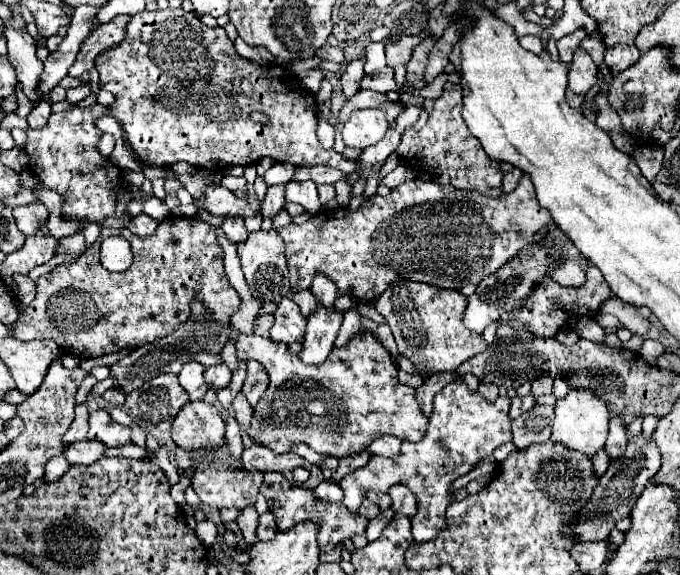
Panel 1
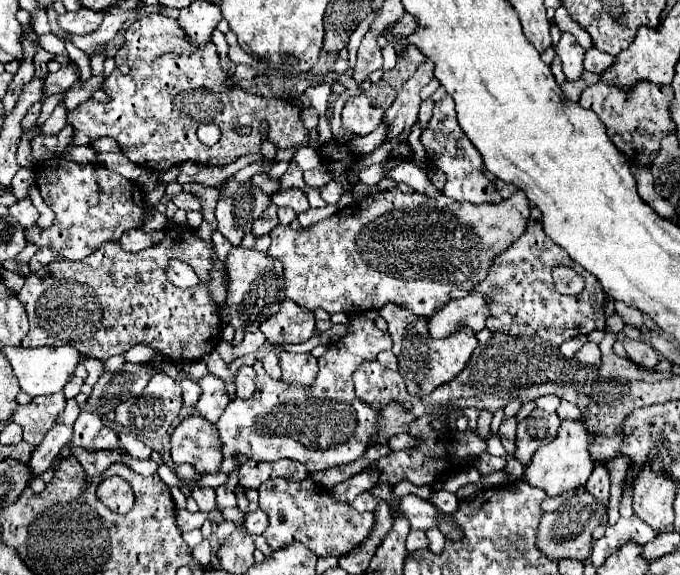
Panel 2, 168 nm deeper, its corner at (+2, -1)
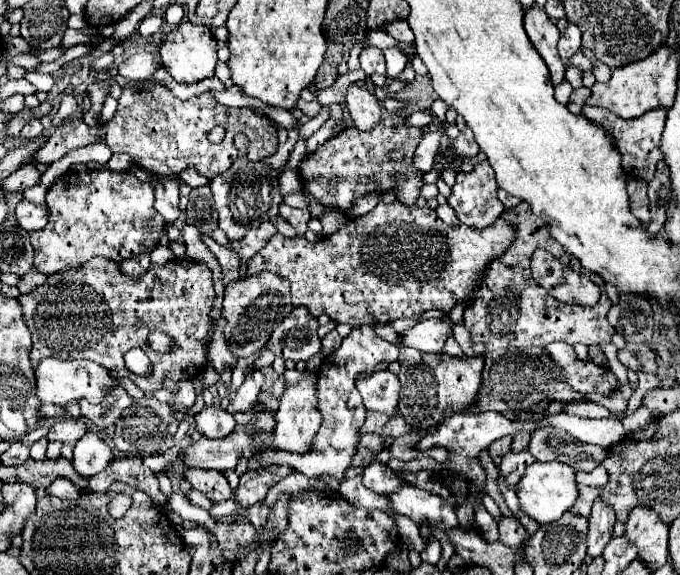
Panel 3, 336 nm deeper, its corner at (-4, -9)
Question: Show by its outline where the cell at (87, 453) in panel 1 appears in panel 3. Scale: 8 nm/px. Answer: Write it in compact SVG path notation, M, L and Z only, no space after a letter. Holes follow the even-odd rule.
M141 457L113 459L101 473L97 473L97 477L89 479L89 489L95 493L107 493L113 481L121 481L145 491L155 505L160 506L164 511L167 510L167 499L159 491L157 475L143 465Z

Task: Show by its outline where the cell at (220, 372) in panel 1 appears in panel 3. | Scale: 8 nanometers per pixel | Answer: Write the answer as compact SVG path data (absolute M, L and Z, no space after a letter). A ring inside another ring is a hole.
M215 405L201 409L195 415L195 423L197 423L197 431L207 439L223 439L229 433L233 433L233 429L237 427L233 415L229 415L225 409Z

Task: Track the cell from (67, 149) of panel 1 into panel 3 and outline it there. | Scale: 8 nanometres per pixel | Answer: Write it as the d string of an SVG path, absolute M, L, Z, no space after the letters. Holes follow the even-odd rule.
M95 169L85 172L68 172L59 177L47 191L49 223L41 231L29 232L29 239L35 249L35 269L51 275L63 269L81 267L93 257L105 257L115 263L131 259L141 253L151 253L159 245L165 221L157 217L153 209L153 185L139 181L131 171L110 171Z

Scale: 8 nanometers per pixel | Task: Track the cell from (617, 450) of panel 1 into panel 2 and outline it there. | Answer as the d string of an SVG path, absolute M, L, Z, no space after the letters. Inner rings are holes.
M597 461L595 465L595 471L593 475L589 477L589 481L585 483L587 491L597 497L599 501L607 501L609 499L609 487L611 487L611 481L609 481L609 469L605 465L605 461Z

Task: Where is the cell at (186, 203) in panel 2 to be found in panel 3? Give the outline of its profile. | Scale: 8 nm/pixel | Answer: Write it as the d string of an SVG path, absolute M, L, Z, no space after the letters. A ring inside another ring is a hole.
M153 177L151 185L155 187L155 211L173 223L179 217L179 179L177 177Z

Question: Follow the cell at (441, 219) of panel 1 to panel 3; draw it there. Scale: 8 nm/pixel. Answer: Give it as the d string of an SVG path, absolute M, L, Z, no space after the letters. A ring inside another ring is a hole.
M397 201L389 205L379 203L367 215L347 221L337 233L321 237L315 243L305 237L283 237L281 233L275 233L267 245L249 259L247 275L273 271L287 277L291 283L293 305L305 305L315 317L325 313L335 323L349 323L353 327L377 325L403 317L415 319L427 309L451 311L461 297L473 293L473 283L479 271L489 265L497 253L503 253L511 239L513 231L501 219L489 225L489 229L475 231L467 225L445 225L429 207L405 207Z

